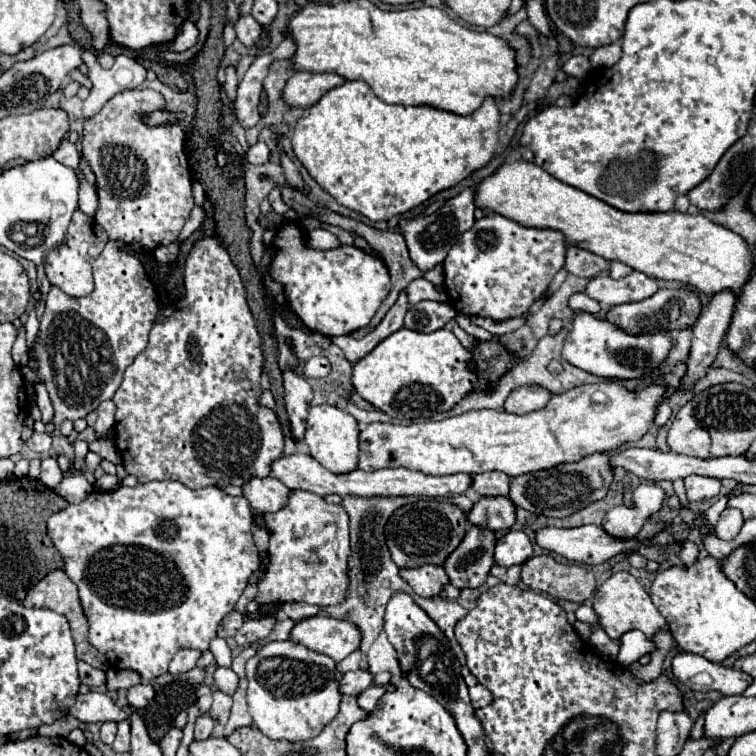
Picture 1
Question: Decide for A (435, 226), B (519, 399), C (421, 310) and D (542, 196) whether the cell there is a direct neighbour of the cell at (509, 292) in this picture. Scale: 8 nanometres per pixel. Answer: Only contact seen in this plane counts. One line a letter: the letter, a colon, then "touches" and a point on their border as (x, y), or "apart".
A: touches (455, 241)
B: apart
C: touches (451, 307)
D: touches (534, 227)

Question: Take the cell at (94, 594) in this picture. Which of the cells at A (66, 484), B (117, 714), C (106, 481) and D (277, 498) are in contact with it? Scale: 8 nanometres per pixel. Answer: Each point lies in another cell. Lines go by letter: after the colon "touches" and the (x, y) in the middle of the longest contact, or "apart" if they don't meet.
A: touches (83, 499)
B: apart
C: touches (107, 490)
D: touches (249, 503)

